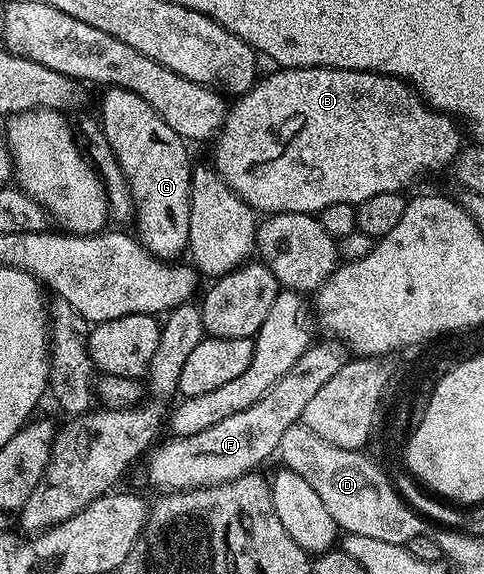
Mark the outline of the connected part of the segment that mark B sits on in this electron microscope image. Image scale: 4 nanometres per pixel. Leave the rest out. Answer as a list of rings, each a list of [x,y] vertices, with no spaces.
[[[302,66],[298,70],[287,68],[273,69],[273,74],[268,74],[259,79],[255,86],[249,88],[246,93],[239,95],[236,102],[227,107],[224,115],[224,126],[214,139],[216,145],[216,170],[230,184],[230,188],[243,200],[247,206],[251,206],[257,212],[265,215],[273,214],[310,214],[319,215],[330,204],[350,204],[359,206],[361,202],[370,200],[370,196],[378,196],[378,192],[394,192],[399,194],[407,191],[407,186],[415,178],[428,174],[431,170],[444,170],[453,165],[457,154],[462,149],[460,142],[460,130],[457,119],[450,114],[443,114],[440,110],[433,110],[425,102],[420,91],[414,86],[403,82],[401,78],[395,78],[389,74],[373,74],[370,70],[334,70],[330,66]]]

